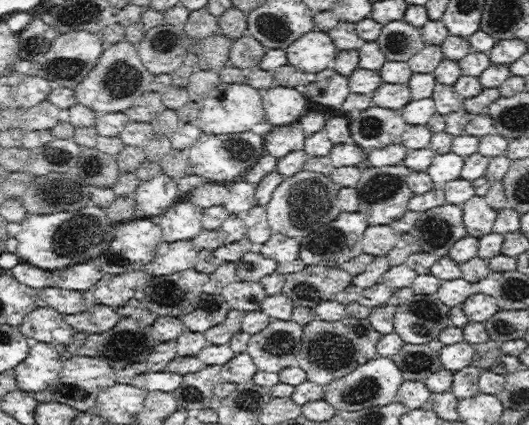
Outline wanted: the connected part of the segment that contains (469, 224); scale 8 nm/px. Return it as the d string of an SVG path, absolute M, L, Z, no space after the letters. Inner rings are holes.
M474 194L463 203L463 222L468 235L481 238L493 232L497 210L492 209L485 197Z

